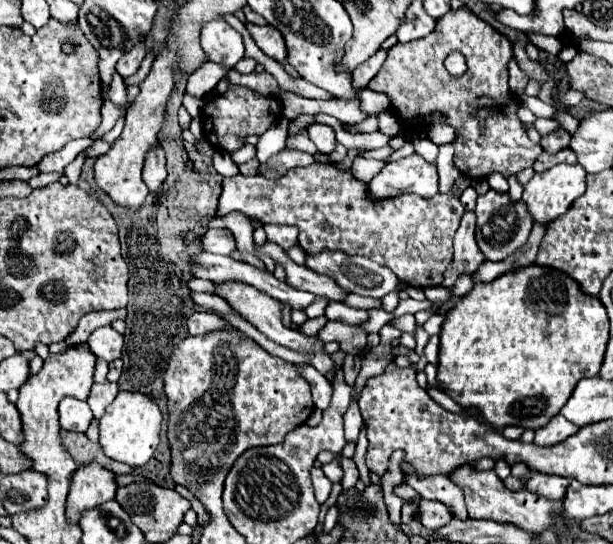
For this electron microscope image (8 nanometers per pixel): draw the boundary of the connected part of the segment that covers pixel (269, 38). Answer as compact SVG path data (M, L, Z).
M246 23L246 29L250 31L254 43L260 47L260 51L276 61L284 61L286 59L286 45L284 45L284 39L280 35L278 29L274 29L272 25L252 25L252 23Z

